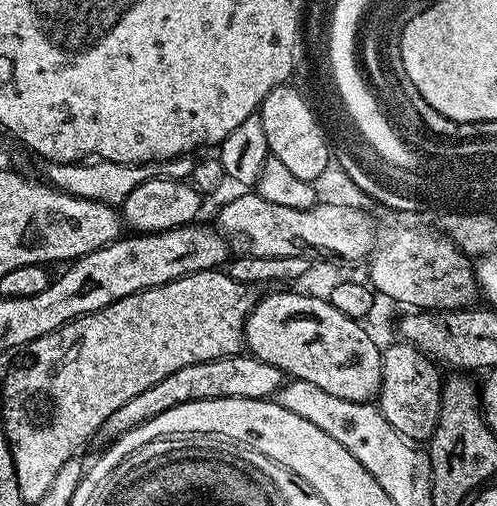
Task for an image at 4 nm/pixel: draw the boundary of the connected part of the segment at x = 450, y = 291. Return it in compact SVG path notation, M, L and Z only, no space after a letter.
M407 226L404 230L399 230L396 232L392 238L387 238L376 245L370 259L369 265L371 265L371 278L369 277L369 282L372 287L380 295L383 294L387 298L392 298L395 302L400 302L401 305L407 306L403 308L414 308L419 312L442 312L444 310L465 310L476 305L475 297L478 299L480 297L481 291L479 289L478 282L475 281L475 266L473 265L472 259L468 255L464 254L454 242L451 241L447 234L440 232L438 229L433 228L430 230L427 226Z

